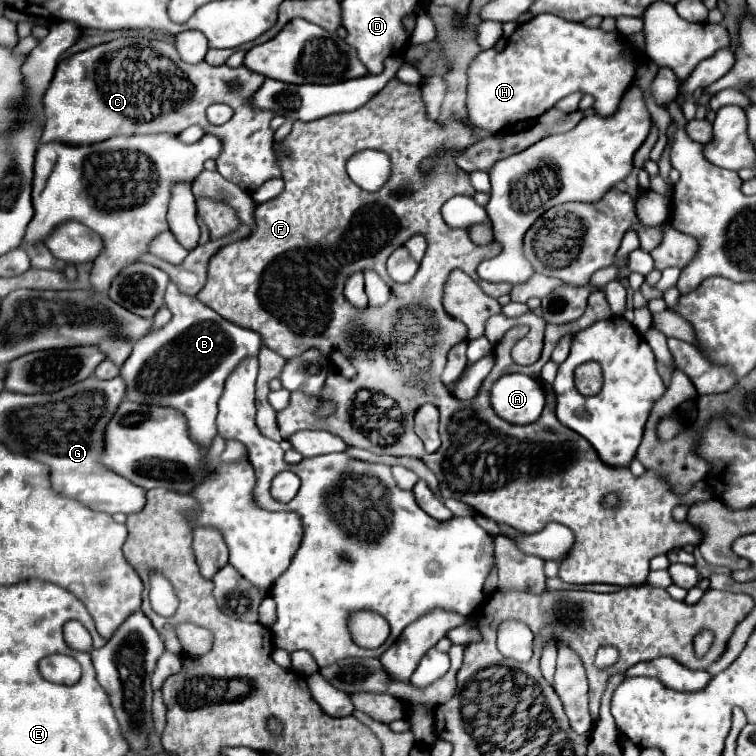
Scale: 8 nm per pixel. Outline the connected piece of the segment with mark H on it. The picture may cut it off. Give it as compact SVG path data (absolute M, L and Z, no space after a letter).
M537 14L533 20L529 20L529 22L521 24L521 26L517 26L517 30L515 30L513 36L507 40L507 46L505 46L501 52L497 52L497 50L493 50L493 48L491 48L491 50L483 50L483 52L469 64L469 70L467 70L469 84L467 84L467 102L465 102L465 104L467 104L467 122L469 122L469 126L473 126L473 128L481 128L481 130L487 130L487 132L501 132L501 130L511 128L511 126L517 124L517 122L539 118L543 112L547 112L549 108L553 108L561 98L569 96L571 92L585 92L585 94L595 96L595 106L593 106L593 108L597 110L597 114L601 114L601 116L611 116L611 114L617 110L623 92L625 92L627 86L633 82L637 64L639 64L639 54L637 54L633 48L629 50L629 44L623 42L617 32L609 32L609 34L607 34L607 32L603 32L601 28L587 28L587 26L583 26L583 24L579 24L579 22L569 22L569 20L563 20L563 18L555 16L555 14Z

